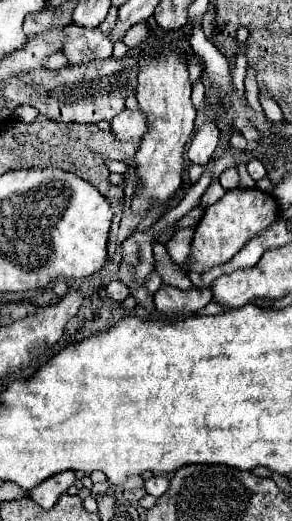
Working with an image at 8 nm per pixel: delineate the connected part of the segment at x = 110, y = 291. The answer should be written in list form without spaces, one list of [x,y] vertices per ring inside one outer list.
[[[109,281],[107,283],[107,295],[115,301],[125,301],[129,297],[129,289],[121,281]]]

